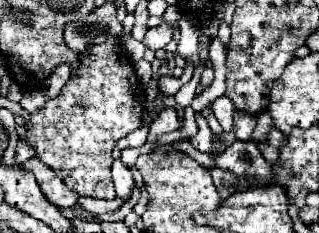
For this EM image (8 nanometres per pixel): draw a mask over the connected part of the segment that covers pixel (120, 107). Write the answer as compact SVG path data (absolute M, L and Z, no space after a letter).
M108 39L90 47L90 55L80 59L80 69L68 79L60 95L48 99L40 111L30 115L28 123L24 123L24 141L76 195L116 199L110 173L112 149L122 137L142 125L142 109L144 91L132 61L118 39Z

